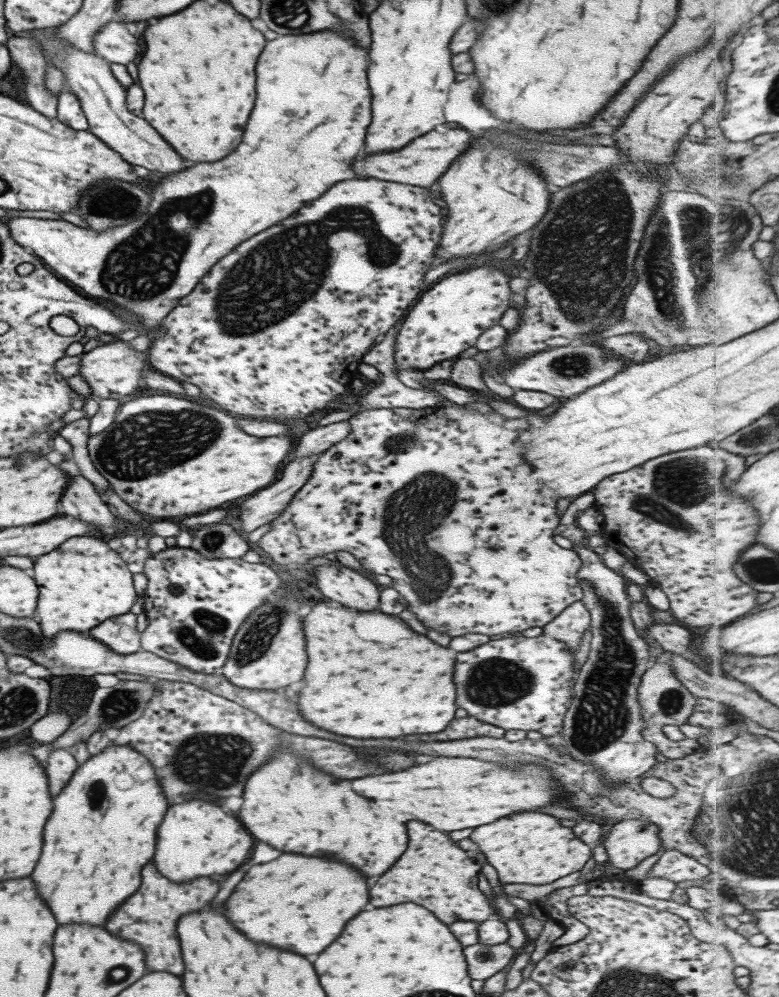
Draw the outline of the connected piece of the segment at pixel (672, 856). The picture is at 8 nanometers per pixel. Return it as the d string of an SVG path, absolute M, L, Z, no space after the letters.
M665 849L645 878L662 878L683 887L687 883L706 882L710 870L675 849Z

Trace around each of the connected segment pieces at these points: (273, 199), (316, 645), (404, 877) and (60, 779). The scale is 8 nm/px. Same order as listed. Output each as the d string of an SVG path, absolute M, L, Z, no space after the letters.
M337 31L277 35L259 54L255 66L255 106L245 124L239 146L229 156L165 176L151 190L149 210L131 224L97 232L64 220L11 217L5 220L11 238L21 248L42 259L45 267L80 295L109 300L123 306L135 318L139 316L141 326L151 335L161 326L166 314L177 306L178 300L187 296L210 266L233 251L235 245L294 214L293 210L298 211L305 202L313 202L335 182L355 178L349 170L349 162L353 162L353 158L363 150L365 130L371 120L367 56L365 48Z
M335 601L319 602L313 605L313 610L303 618L303 634L305 634L305 652L309 654L309 664L305 668L305 688L299 692L299 712L305 720L309 720L313 726L323 728L333 734L341 736L355 736L355 738L397 738L403 734L431 734L441 732L453 718L455 712L455 688L453 682L453 662L455 652L449 648L435 646L429 638L415 634L405 622L399 620L399 616L389 616L378 610L371 612L355 612L353 608L344 607Z
M417 820L407 822L407 840L407 852L403 852L393 868L379 876L377 882L369 888L371 906L383 908L401 902L415 902L433 912L435 918L439 918L443 924L451 924L456 920L479 924L493 914L497 906L494 904L492 907L477 888L479 864L475 864L467 852L459 850L451 840L447 840L445 834Z
M56 748L49 753L44 771L48 776L51 798L55 798L55 794L67 784L77 767L78 764L68 748Z

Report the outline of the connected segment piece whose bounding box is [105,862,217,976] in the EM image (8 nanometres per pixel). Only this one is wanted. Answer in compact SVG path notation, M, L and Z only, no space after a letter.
M149 862L141 870L139 890L135 890L135 894L131 894L127 900L123 900L123 904L119 904L119 908L115 908L115 912L111 912L111 916L107 916L105 930L109 930L111 934L115 934L119 938L139 944L145 952L147 970L169 972L169 974L179 976L179 974L183 974L183 962L181 962L179 942L177 942L177 934L175 934L175 920L181 914L203 908L205 904L209 904L213 900L215 894L217 894L217 884L211 878L199 878L199 880L191 880L185 884L175 884L175 882L169 882L167 878L163 878L155 870L153 862Z

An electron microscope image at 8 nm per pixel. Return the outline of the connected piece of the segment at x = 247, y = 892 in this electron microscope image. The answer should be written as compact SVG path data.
M281 854L263 866L255 864L247 870L247 880L243 876L231 892L231 900L227 898L225 914L249 940L309 956L327 948L339 936L345 922L365 904L367 884L355 868L313 856Z

